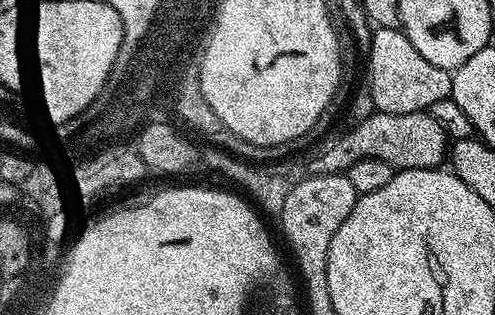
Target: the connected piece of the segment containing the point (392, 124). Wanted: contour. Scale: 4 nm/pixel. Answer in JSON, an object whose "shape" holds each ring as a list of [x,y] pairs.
{"shape":[[[374,111],[371,116],[365,118],[361,123],[348,127],[348,132],[340,140],[335,140],[315,161],[309,164],[310,171],[318,174],[320,172],[342,172],[346,173],[353,162],[373,158],[385,162],[391,168],[402,170],[404,168],[437,168],[448,159],[449,137],[442,128],[437,118],[431,116],[430,111],[414,112],[413,114],[385,114]]]}

